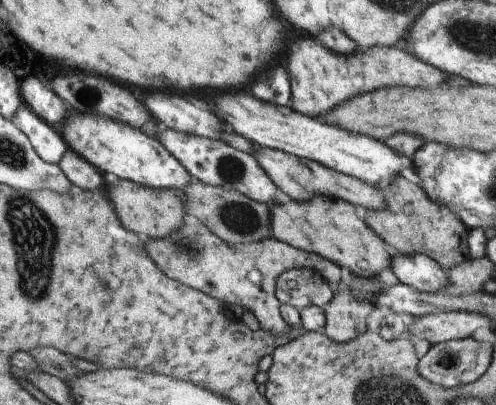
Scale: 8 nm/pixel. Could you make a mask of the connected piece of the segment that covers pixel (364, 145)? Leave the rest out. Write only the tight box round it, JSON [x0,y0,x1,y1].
[215,92,413,189]

